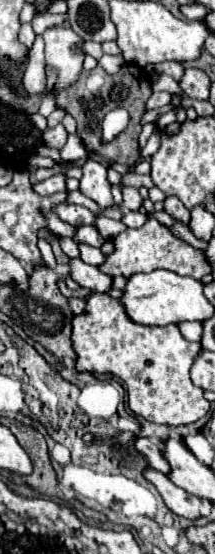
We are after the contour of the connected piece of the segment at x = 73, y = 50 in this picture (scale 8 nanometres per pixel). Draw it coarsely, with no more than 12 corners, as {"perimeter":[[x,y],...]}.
{"perimeter":[[65,27],[43,33],[45,61],[59,71],[55,89],[83,69],[83,39]]}

